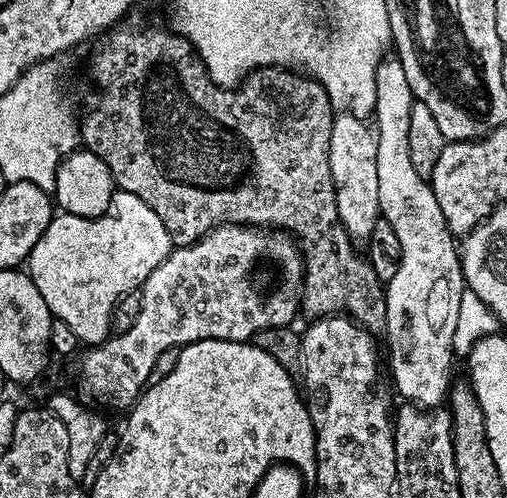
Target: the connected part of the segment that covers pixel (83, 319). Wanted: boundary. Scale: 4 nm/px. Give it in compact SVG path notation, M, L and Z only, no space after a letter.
M115 190L110 207L95 219L55 214L32 249L28 274L53 318L64 321L76 333L79 344L97 345L111 334L112 309L120 297L137 292L171 250L164 221L140 197Z

